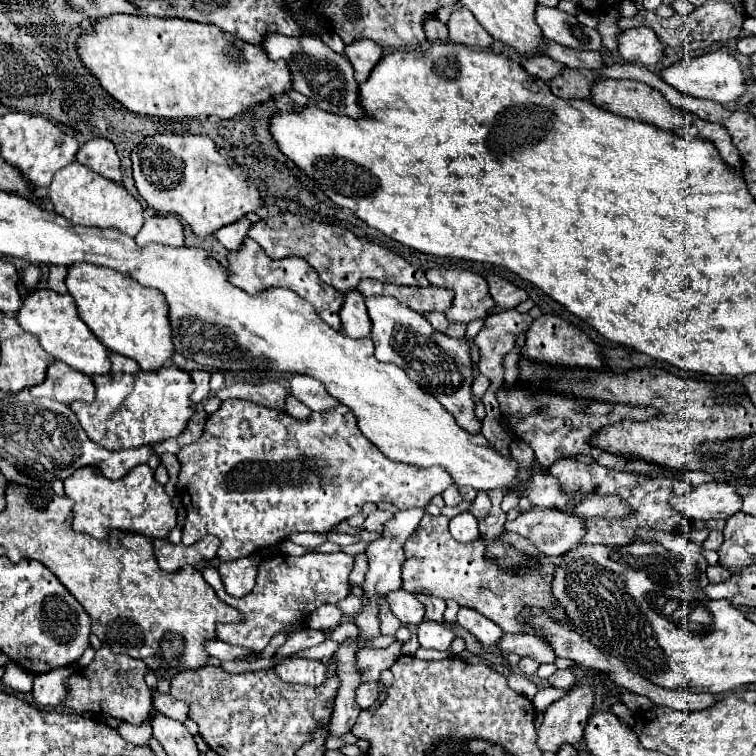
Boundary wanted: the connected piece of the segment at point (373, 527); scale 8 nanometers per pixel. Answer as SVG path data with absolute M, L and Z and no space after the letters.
M375 509L375 511L373 511L373 513L369 513L369 517L365 519L363 529L381 533L381 531L383 531L383 525L385 525L391 517L393 517L393 513L391 513L391 511L381 511L381 509Z

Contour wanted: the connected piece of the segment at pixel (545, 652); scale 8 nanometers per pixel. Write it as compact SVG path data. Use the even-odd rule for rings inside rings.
M503 635L497 649L501 653L517 653L519 657L531 657L537 663L553 663L555 653L549 645L533 635Z

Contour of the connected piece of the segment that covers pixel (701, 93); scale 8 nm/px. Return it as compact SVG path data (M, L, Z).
M717 49L711 51L703 57L697 57L689 63L675 63L667 69L663 69L661 77L675 89L697 97L697 99L709 99L709 101L717 101L723 105L733 105L739 101L739 97L745 93L745 75L739 67L739 61L729 55L725 49Z

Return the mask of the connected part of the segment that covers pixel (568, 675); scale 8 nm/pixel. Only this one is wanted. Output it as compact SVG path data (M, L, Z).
M557 669L549 679L549 685L555 689L565 689L569 691L575 685L575 675L569 669Z

